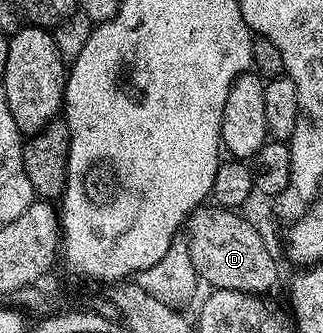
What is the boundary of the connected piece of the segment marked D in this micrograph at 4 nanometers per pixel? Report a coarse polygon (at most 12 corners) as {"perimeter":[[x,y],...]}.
{"perimeter":[[241,213],[186,219],[197,277],[215,290],[266,296],[274,254]]}

